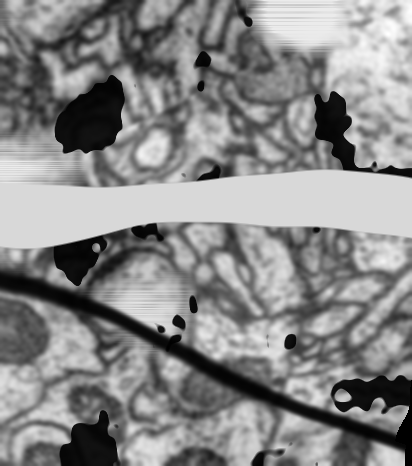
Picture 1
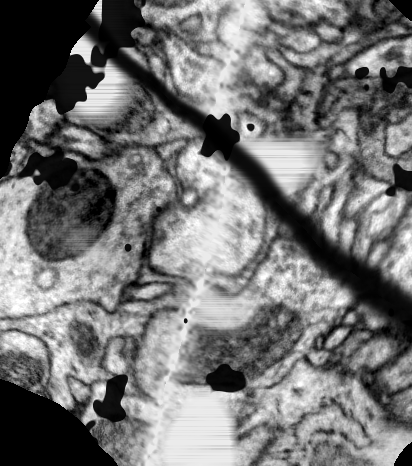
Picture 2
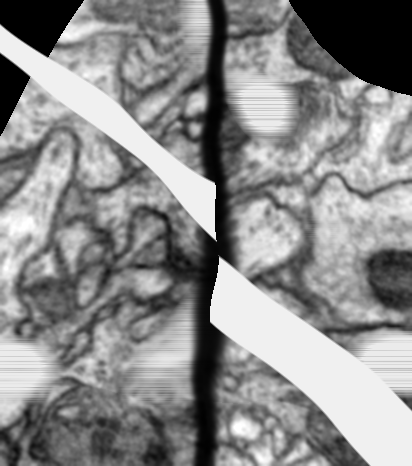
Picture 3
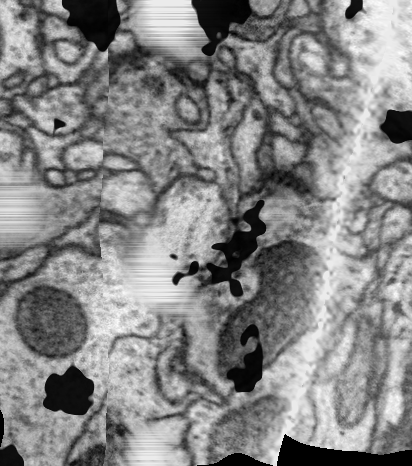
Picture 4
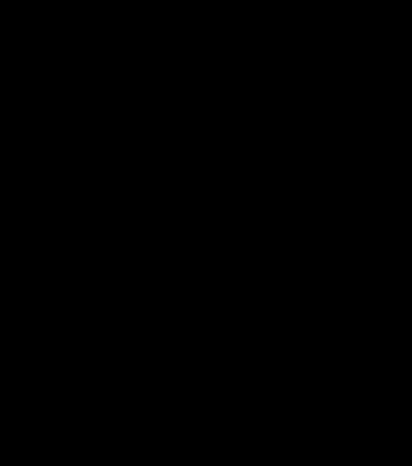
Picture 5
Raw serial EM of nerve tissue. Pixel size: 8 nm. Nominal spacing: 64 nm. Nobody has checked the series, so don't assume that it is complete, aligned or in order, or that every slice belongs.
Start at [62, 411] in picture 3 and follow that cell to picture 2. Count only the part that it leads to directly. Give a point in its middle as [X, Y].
[402, 138]

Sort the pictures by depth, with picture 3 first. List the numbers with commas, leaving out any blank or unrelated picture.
3, 4, 2, 1

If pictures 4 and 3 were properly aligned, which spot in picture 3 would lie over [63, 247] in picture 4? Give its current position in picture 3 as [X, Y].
[337, 329]

